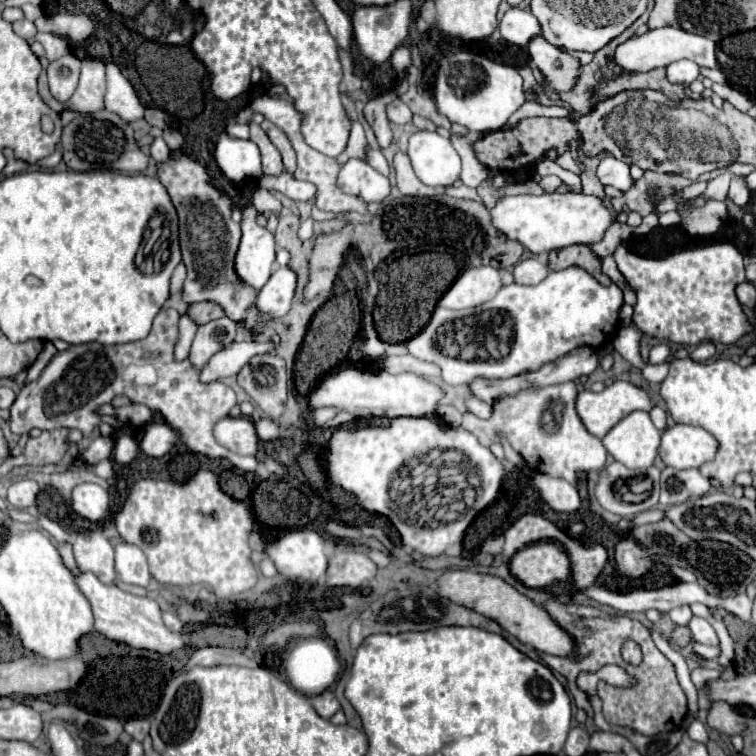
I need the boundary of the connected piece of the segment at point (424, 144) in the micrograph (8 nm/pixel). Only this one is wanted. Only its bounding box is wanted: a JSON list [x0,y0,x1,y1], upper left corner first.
[408,131,460,187]

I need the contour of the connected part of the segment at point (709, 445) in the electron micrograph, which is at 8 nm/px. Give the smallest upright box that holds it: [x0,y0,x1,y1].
[660,425,718,469]

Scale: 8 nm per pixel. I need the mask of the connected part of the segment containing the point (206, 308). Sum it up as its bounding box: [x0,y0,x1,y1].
[186,303,224,325]

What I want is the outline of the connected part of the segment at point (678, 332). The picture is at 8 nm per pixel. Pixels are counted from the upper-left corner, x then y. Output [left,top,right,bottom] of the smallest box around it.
[614,243,754,347]

